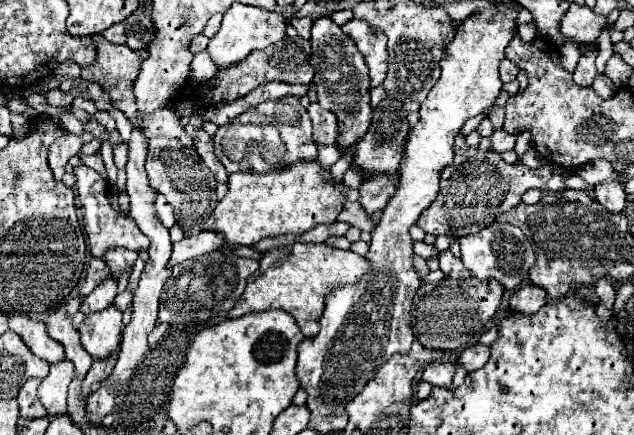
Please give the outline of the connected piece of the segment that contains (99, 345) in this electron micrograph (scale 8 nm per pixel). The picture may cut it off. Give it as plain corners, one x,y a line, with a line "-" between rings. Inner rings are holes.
110,306
108,310
86,316
78,332
86,352
96,360
106,360
118,352
122,328
122,312

